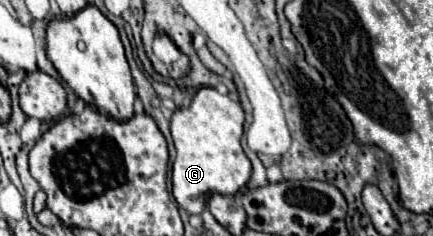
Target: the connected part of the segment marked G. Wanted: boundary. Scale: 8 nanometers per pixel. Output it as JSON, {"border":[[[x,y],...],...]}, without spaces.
{"border":[[[201,88],[187,110],[175,110],[171,116],[171,136],[177,150],[173,162],[173,196],[177,204],[189,214],[201,214],[207,208],[207,202],[213,194],[235,196],[251,178],[251,162],[243,154],[241,136],[243,136],[245,112],[239,102],[231,100],[225,94],[219,94],[215,88]]]}

